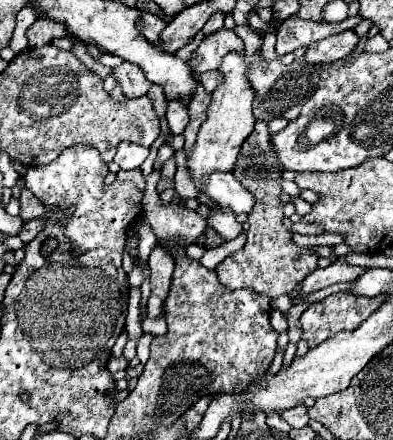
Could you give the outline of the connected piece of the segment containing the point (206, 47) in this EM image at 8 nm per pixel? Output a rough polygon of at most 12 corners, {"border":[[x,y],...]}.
{"border":[[231,29],[203,37],[189,55],[195,73],[219,69],[229,51],[243,51],[243,41]]}

